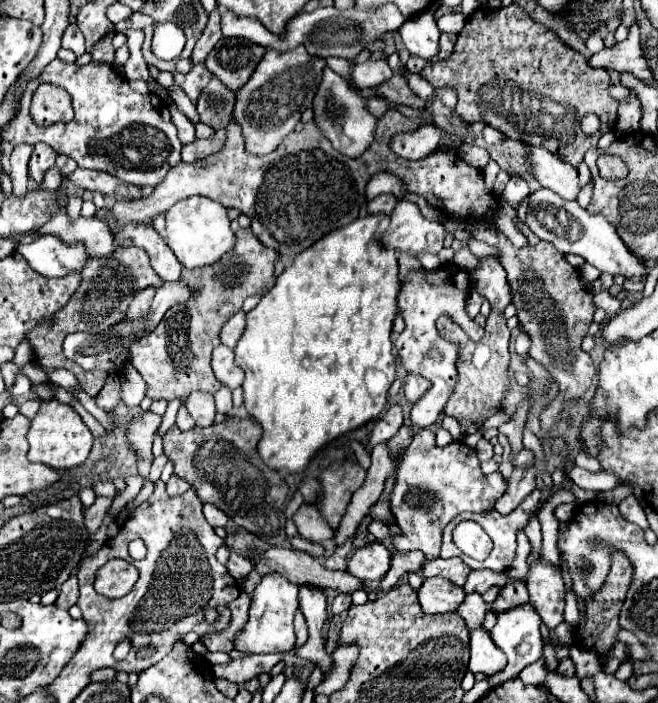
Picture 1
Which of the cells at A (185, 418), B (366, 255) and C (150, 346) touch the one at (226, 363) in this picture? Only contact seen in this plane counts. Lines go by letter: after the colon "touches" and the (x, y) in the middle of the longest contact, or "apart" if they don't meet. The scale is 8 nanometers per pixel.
A: apart
B: touches (238, 367)
C: touches (211, 365)

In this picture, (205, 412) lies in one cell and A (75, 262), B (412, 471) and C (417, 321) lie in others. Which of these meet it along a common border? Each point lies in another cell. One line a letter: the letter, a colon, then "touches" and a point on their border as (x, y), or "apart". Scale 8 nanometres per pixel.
A: apart
B: apart
C: apart

